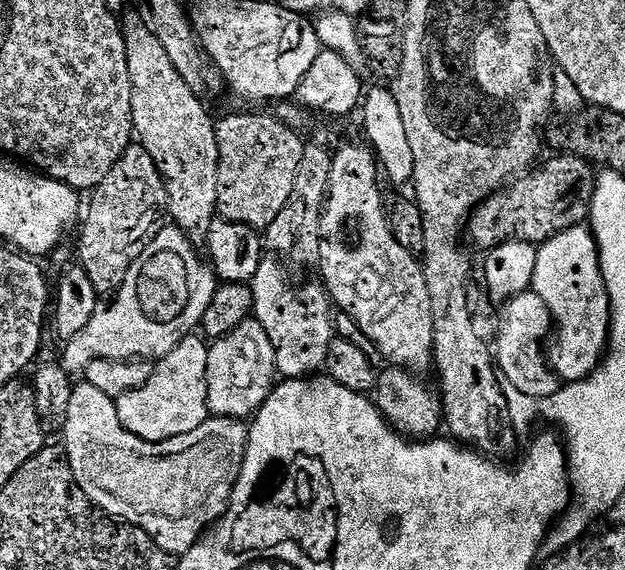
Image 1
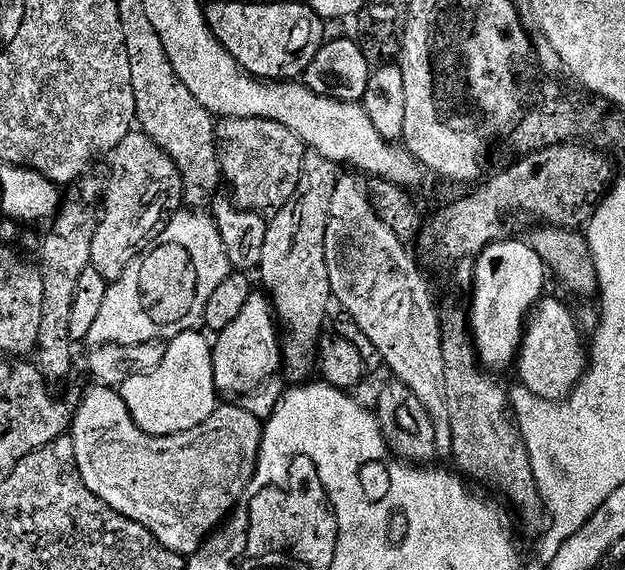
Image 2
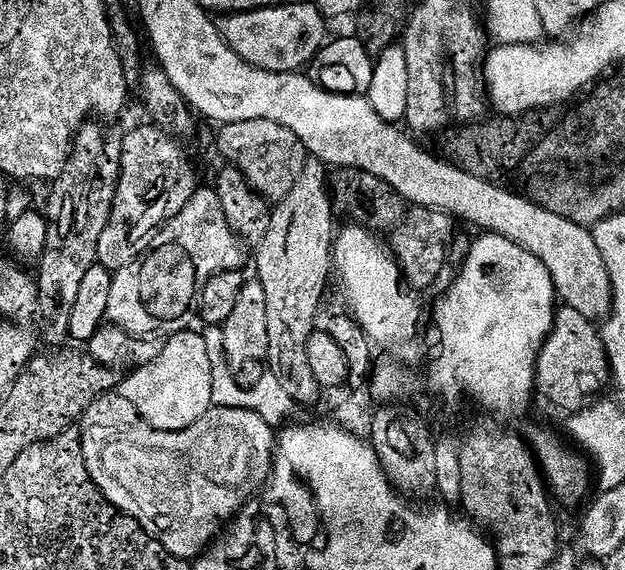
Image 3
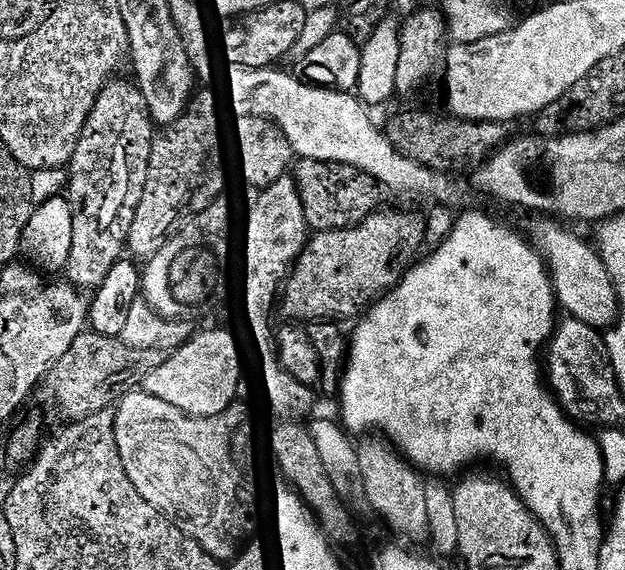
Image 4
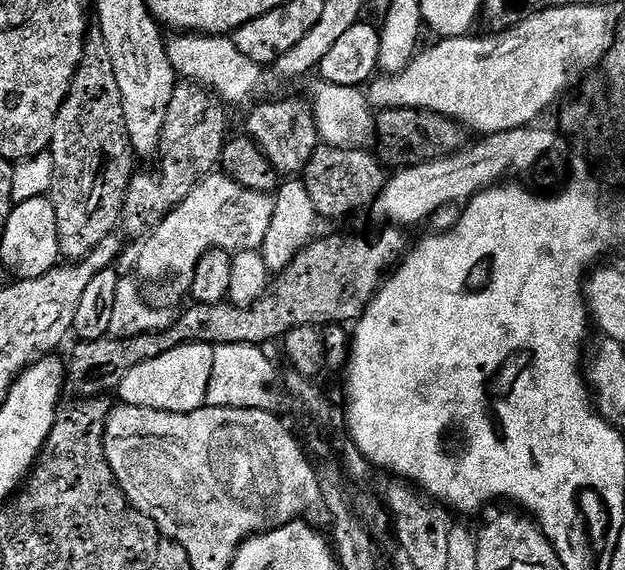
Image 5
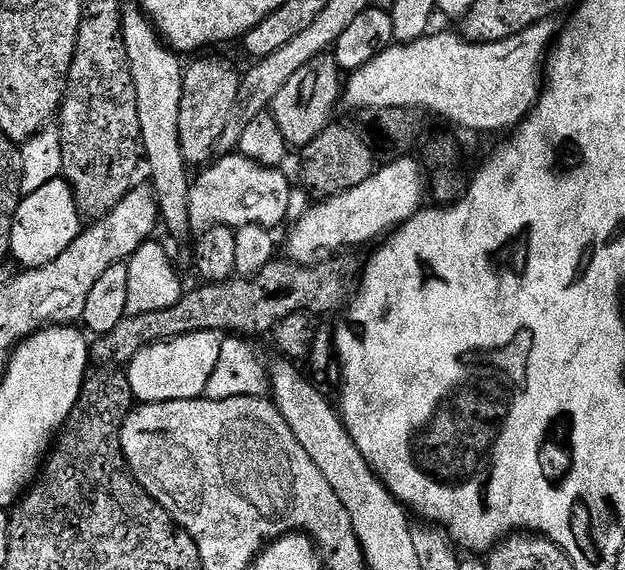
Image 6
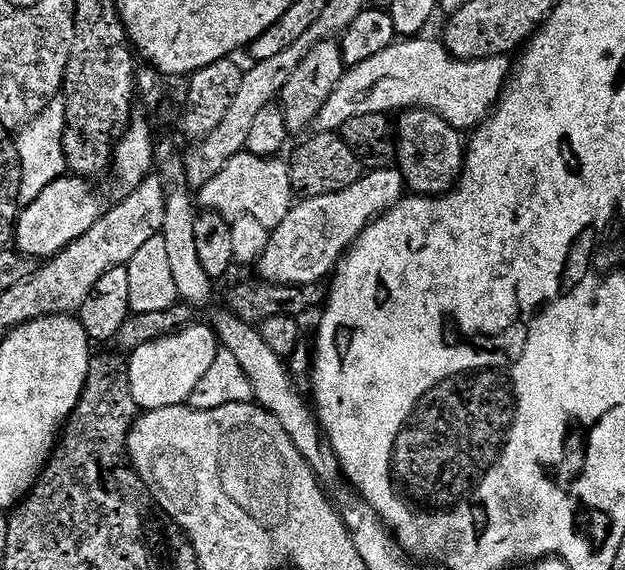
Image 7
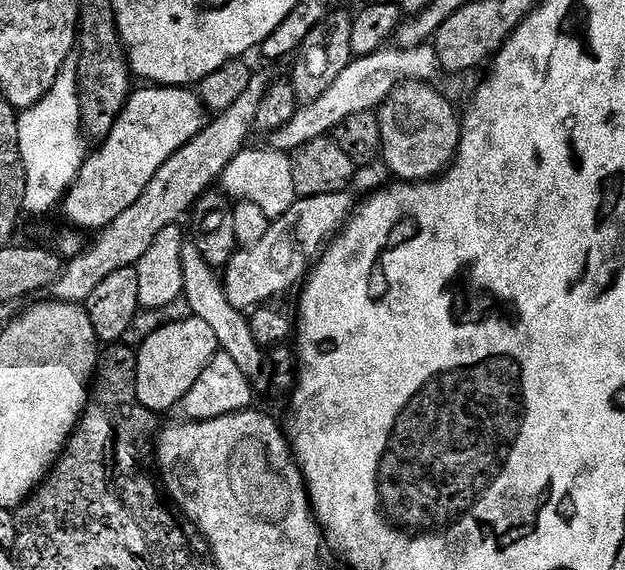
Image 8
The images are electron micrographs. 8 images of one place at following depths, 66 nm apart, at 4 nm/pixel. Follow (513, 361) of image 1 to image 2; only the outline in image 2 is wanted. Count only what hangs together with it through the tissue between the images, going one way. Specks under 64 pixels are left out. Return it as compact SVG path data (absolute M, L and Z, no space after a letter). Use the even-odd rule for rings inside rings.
M551 294L545 295L526 324L518 353L519 383L526 390L530 390L530 394L543 400L566 400L580 385L580 380L588 371L589 363L586 340L584 344L575 316L562 301L555 300Z

